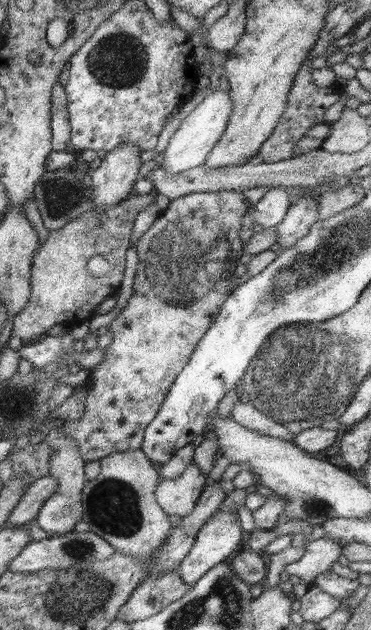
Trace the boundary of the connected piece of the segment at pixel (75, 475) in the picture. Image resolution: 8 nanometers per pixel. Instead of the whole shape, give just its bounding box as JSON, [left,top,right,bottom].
[35,424,86,536]

